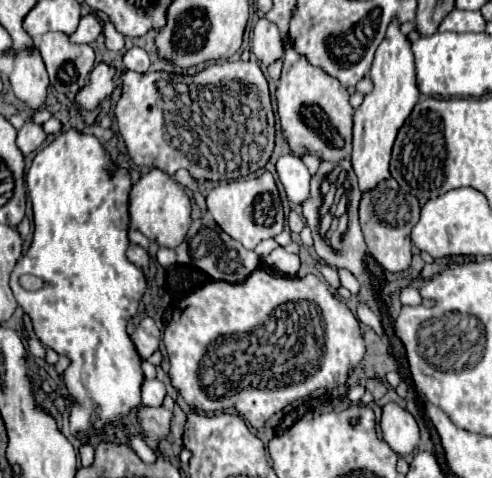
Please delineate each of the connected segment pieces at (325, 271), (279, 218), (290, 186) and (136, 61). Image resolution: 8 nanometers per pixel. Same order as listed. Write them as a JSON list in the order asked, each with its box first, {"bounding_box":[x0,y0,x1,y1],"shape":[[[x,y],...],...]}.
[{"bounding_box":[318,264,340,290],"shape":[[[318,264],[318,268],[320,268],[320,272],[322,272],[322,276],[326,278],[326,282],[332,286],[332,290],[338,290],[340,288],[340,280],[338,280],[338,272],[334,270],[334,268],[330,268],[328,264]]]},{"bounding_box":[206,170,284,248],"shape":[[[266,170],[252,178],[238,178],[216,186],[206,196],[206,206],[212,218],[218,222],[218,226],[228,236],[238,240],[244,248],[256,248],[258,242],[278,236],[284,228],[284,210],[282,210],[280,194],[274,176]]]},{"bounding_box":[276,154,312,204],"shape":[[[294,154],[282,156],[276,162],[276,172],[278,172],[278,176],[286,188],[288,200],[294,204],[302,204],[308,198],[310,178],[312,178],[308,168],[304,166],[304,162]]]},{"bounding_box":[122,48,150,72],"shape":[[[142,48],[126,50],[122,62],[128,70],[134,70],[134,72],[148,72],[148,68],[150,68],[150,58]]]}]

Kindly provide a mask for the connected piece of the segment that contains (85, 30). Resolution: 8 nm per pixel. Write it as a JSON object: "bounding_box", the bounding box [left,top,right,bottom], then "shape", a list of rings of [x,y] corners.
{"bounding_box":[70,14,102,44],"shape":[[[88,14],[88,16],[84,16],[84,18],[80,20],[80,26],[78,26],[78,30],[70,36],[70,40],[72,40],[74,44],[90,44],[90,42],[94,42],[100,34],[102,34],[102,24],[100,24],[100,20],[98,20],[96,16]]]}

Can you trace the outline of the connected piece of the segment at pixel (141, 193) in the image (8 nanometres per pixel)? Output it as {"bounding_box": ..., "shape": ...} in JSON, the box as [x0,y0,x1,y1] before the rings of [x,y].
{"bounding_box":[130,168,190,248],"shape":[[[154,168],[132,186],[130,190],[130,228],[140,230],[148,240],[156,240],[158,246],[166,246],[166,248],[176,248],[184,240],[190,228],[190,198],[170,174]]]}

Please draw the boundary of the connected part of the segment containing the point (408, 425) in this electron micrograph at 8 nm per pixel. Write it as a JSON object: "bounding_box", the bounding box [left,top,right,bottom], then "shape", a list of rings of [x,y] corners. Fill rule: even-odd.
{"bounding_box":[380,402,420,456],"shape":[[[390,402],[382,408],[380,428],[382,428],[382,438],[398,456],[408,456],[418,448],[420,432],[416,420],[412,418],[410,412],[400,408],[398,404]]]}

